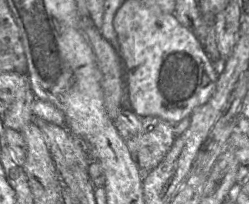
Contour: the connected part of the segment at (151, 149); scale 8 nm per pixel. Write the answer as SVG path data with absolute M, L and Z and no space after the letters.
M157 116L141 118L142 134L135 162L142 172L153 170L169 152L176 139L172 124Z

